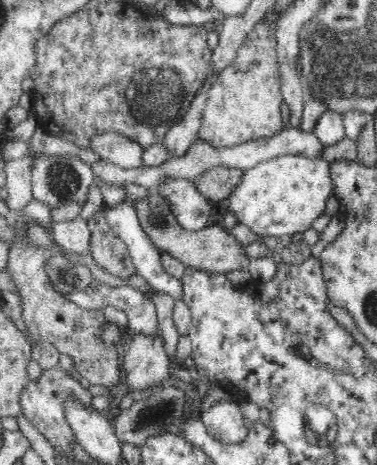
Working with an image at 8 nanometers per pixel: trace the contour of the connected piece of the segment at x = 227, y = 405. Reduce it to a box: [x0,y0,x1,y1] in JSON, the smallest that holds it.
[198,402,248,443]

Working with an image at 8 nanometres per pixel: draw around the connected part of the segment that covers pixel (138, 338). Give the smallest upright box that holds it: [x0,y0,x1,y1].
[122,334,171,392]

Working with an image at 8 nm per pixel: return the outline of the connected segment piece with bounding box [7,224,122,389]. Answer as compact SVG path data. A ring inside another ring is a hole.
M22 225L25 234L9 248L7 271L16 285L17 294L22 300L22 316L29 334L35 341L50 342L60 354L70 356L76 370L90 384L102 384L114 388L120 384L120 364L114 348L98 348L93 340L95 328L102 323L104 315L99 310L85 309L68 299L68 294L60 293L45 271L45 262L61 253L51 234L40 227Z

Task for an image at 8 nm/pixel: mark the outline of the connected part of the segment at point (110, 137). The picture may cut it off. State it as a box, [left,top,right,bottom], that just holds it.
[89,132,144,169]

